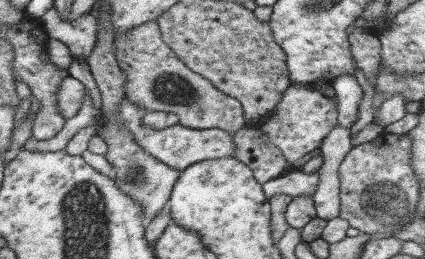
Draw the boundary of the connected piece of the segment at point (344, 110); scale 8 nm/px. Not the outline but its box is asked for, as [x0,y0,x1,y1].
[331,75,362,129]

